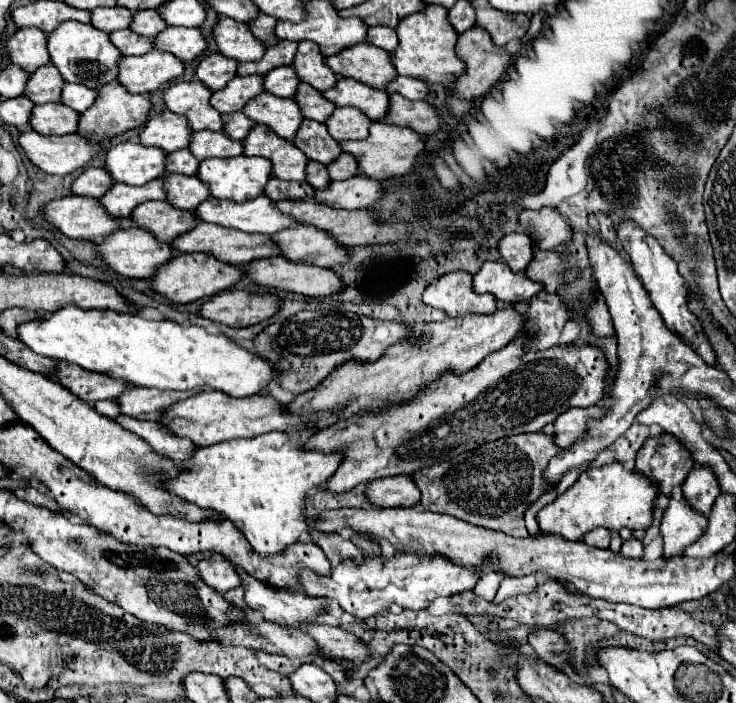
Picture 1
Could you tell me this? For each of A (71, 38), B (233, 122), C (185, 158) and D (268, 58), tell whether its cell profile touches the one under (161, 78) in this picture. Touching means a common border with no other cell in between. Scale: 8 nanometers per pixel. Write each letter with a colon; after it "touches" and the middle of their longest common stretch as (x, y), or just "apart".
A: touches (116, 67)
B: apart
C: apart
D: apart

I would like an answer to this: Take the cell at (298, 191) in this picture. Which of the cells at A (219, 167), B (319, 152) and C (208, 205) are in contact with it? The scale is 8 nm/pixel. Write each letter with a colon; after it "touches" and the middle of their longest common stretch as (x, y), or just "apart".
A: touches (264, 185)
B: apart
C: touches (269, 198)

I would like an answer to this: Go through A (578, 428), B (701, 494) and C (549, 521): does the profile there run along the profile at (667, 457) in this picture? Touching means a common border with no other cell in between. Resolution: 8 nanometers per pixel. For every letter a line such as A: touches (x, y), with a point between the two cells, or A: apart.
A: apart
B: touches (686, 476)
C: touches (648, 479)

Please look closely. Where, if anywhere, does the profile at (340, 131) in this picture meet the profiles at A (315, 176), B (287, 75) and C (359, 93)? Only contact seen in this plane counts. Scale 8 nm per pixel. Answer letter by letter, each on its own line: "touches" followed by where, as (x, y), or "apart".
A: apart
B: apart
C: touches (356, 108)

